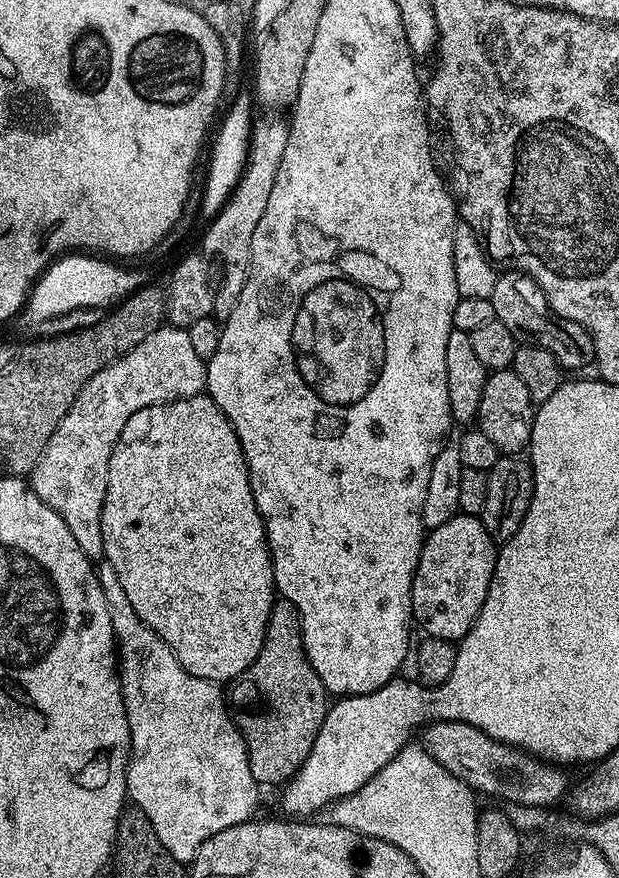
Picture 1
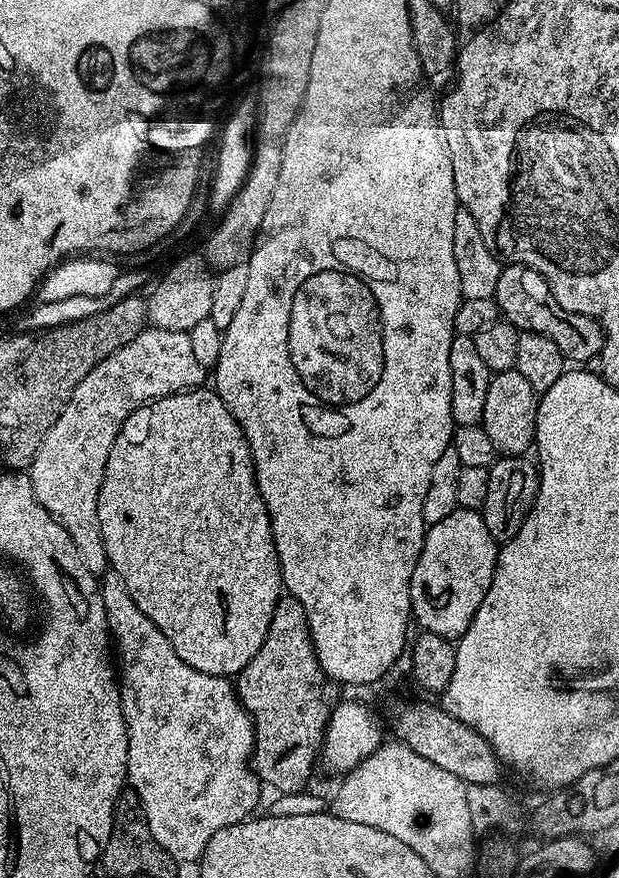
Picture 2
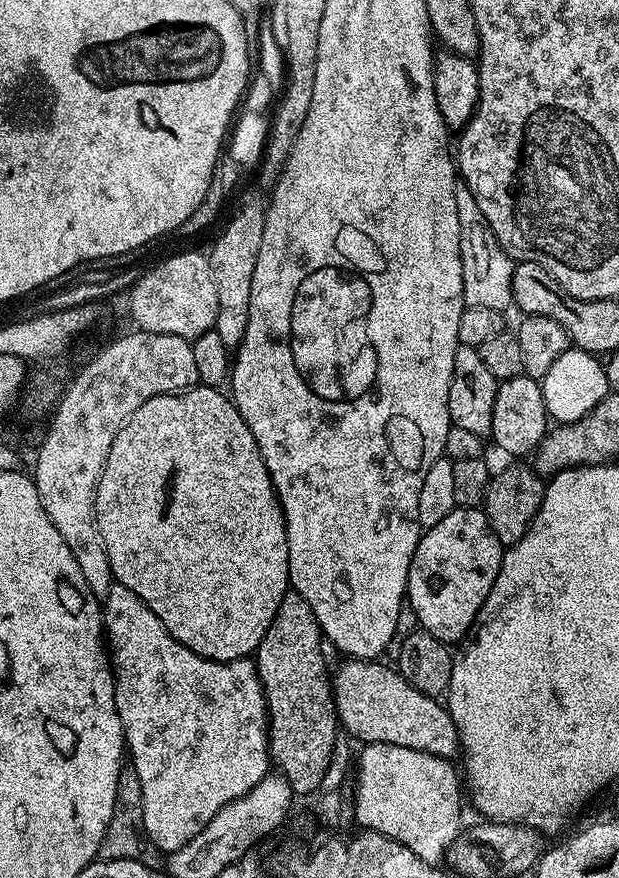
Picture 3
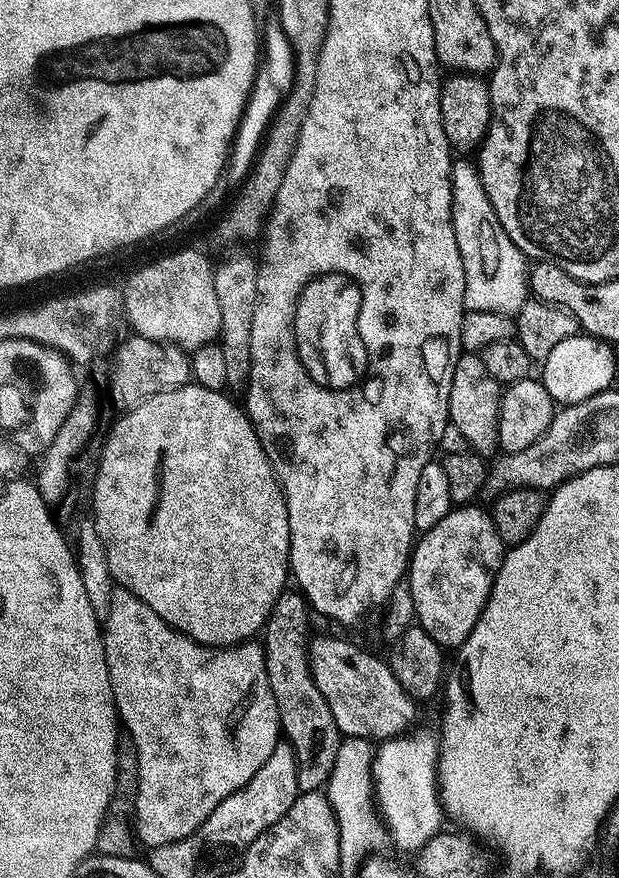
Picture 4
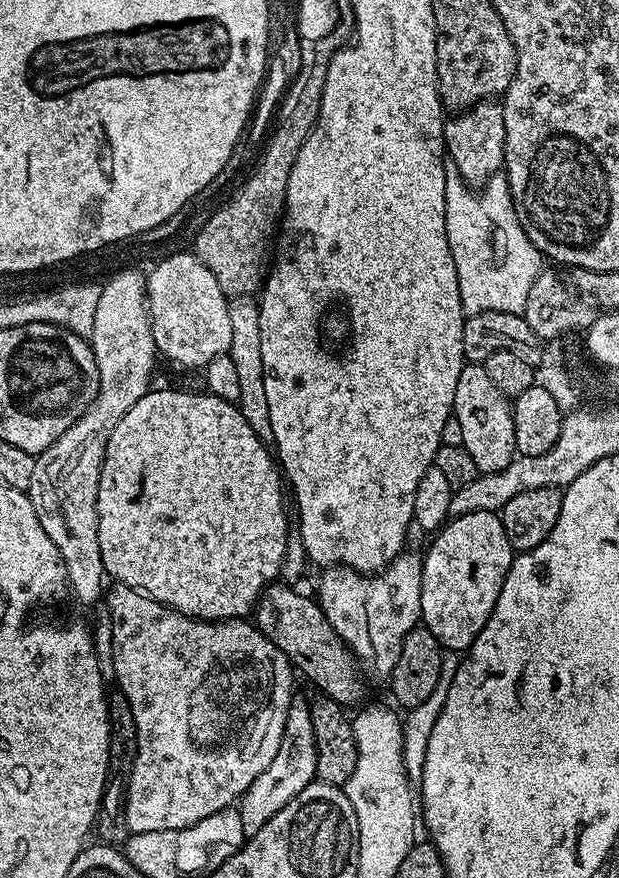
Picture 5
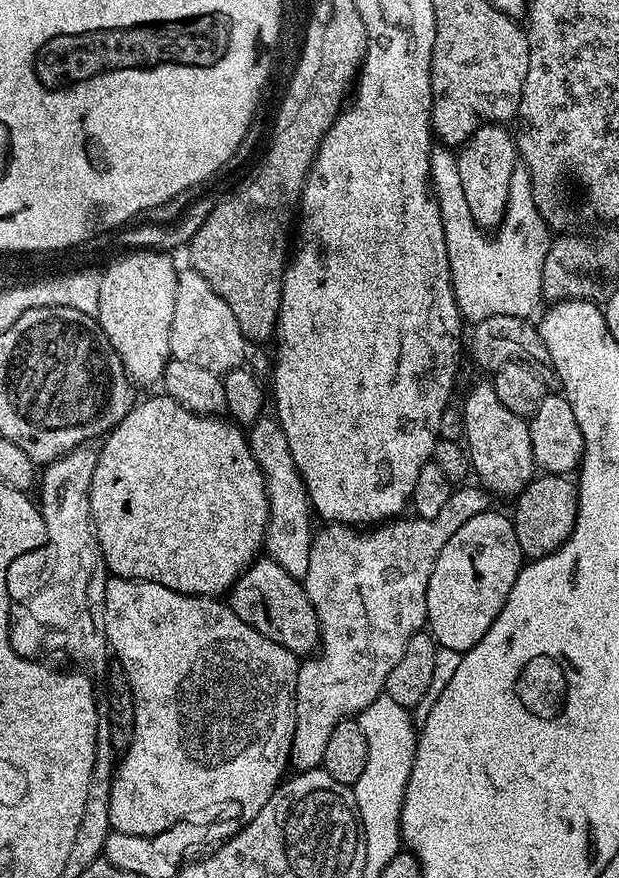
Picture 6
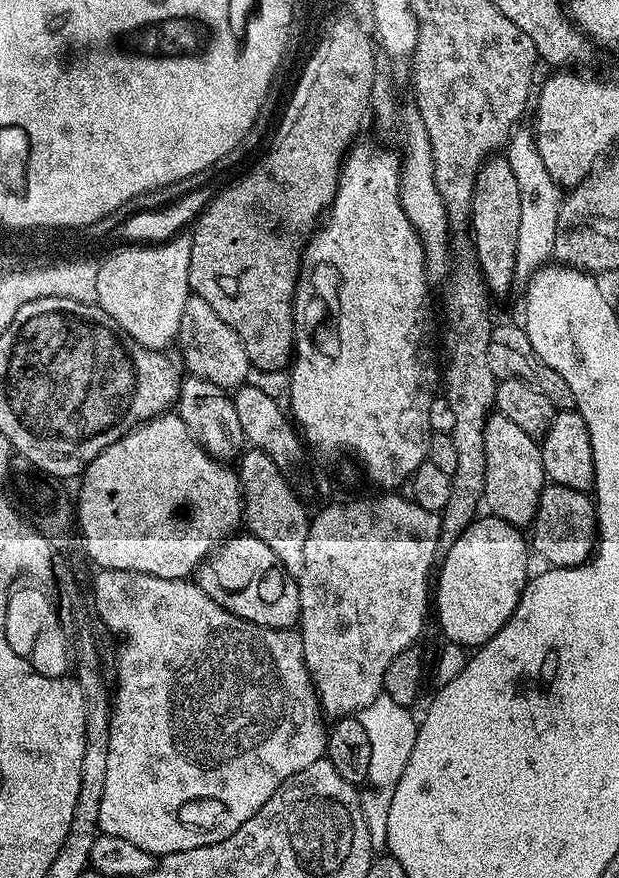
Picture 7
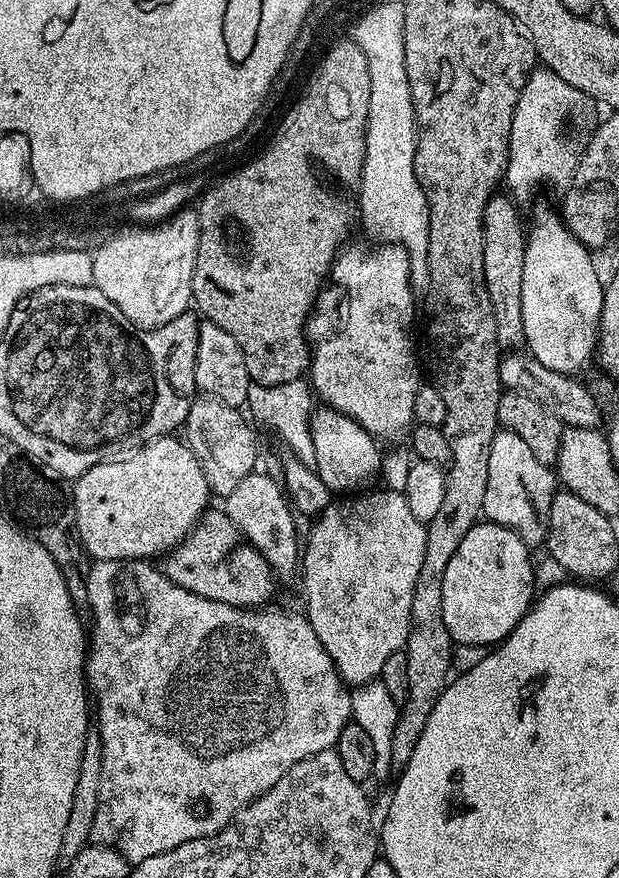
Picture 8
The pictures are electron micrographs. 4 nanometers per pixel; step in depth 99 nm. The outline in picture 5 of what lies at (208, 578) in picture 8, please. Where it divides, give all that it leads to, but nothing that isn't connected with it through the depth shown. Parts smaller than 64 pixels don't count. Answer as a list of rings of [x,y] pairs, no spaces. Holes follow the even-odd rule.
[[[273,582],[265,588],[254,609],[256,627],[270,642],[274,642],[274,646],[278,646],[278,650],[282,650],[282,654],[286,654],[293,669],[299,675],[301,672],[317,688],[317,693],[328,696],[341,706],[358,703],[364,696],[366,680],[355,656],[334,626],[330,626],[319,603],[292,588],[295,587],[284,582]]]

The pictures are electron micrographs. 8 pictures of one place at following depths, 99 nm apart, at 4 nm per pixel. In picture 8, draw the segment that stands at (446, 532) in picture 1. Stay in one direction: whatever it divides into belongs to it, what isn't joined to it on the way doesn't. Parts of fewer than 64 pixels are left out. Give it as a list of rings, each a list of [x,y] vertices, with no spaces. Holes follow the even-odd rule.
[[[478,522],[466,534],[466,538],[462,538],[462,542],[458,542],[458,550],[454,550],[454,558],[450,558],[450,563],[446,566],[446,578],[442,578],[442,618],[446,618],[446,630],[450,630],[453,641],[457,645],[460,644],[488,644],[484,646],[495,646],[501,640],[514,630],[514,626],[518,626],[518,622],[528,612],[534,603],[534,564],[528,561],[529,545],[522,542],[522,538],[518,538],[518,534],[514,534],[514,530],[510,530],[506,526],[498,526],[491,522]]]

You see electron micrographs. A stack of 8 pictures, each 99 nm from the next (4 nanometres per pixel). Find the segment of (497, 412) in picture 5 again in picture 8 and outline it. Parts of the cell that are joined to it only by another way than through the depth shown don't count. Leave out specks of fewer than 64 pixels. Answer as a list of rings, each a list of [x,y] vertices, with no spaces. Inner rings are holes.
[[[498,430],[494,434],[494,442],[490,442],[490,470],[486,474],[486,498],[484,499],[483,515],[487,517],[491,523],[498,526],[506,526],[510,530],[514,530],[514,534],[518,534],[518,538],[522,538],[522,542],[529,546],[535,544],[543,545],[548,538],[548,515],[550,514],[550,502],[556,496],[558,491],[558,477],[551,467],[542,462],[538,462],[538,458],[534,458],[534,453],[530,451],[530,446],[526,446],[526,442],[522,442],[522,438],[518,438],[518,434],[507,430]]]

